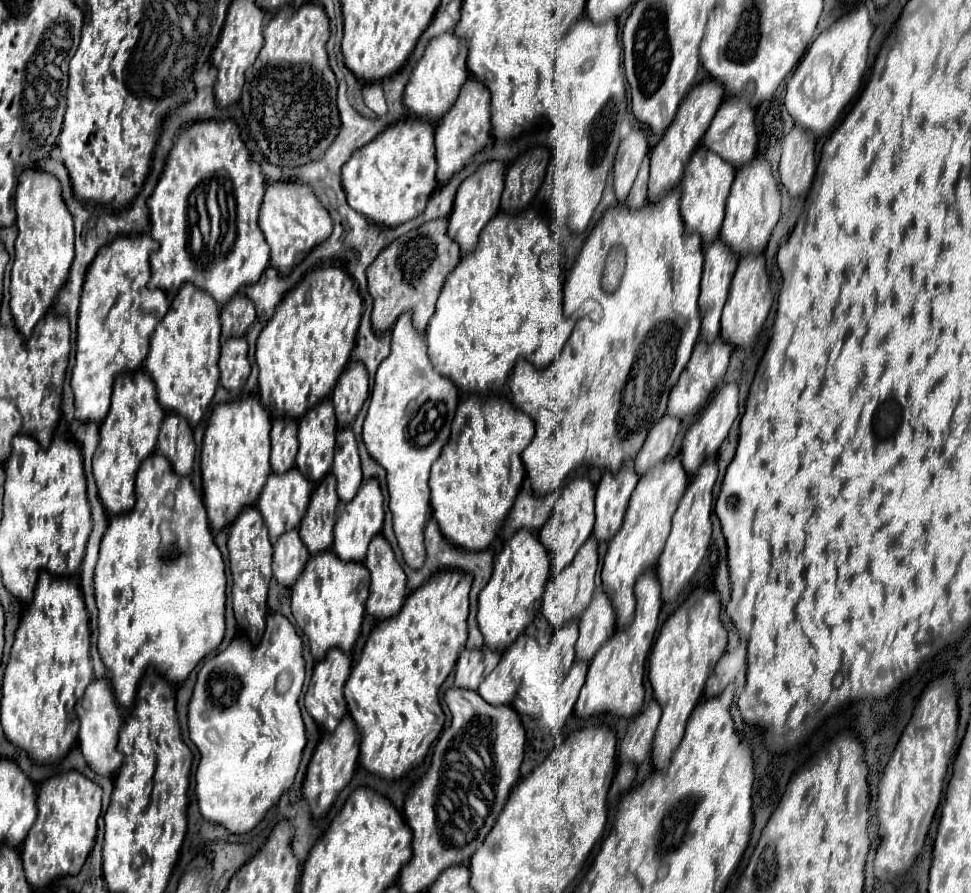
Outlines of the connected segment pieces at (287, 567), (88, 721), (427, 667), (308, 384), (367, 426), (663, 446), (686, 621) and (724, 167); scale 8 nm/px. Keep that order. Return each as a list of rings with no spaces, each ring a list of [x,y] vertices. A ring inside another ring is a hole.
[[[292,529],[276,539],[274,543],[274,561],[272,561],[272,573],[276,583],[284,587],[292,587],[302,569],[306,567],[310,559],[310,553],[306,545],[302,545],[302,539],[298,537],[298,529]]]
[[[108,679],[92,681],[90,687],[86,689],[84,697],[76,705],[76,711],[80,717],[80,733],[78,733],[80,751],[82,751],[88,767],[92,771],[96,771],[98,775],[116,775],[116,771],[122,767],[122,761],[124,761],[124,755],[116,751],[118,731],[122,727],[122,715],[120,715],[120,707],[116,703],[114,691],[110,687],[110,681]]]
[[[442,571],[442,573],[436,573],[434,577],[430,577],[430,579],[428,579],[422,587],[418,587],[414,593],[410,593],[408,599],[404,601],[402,611],[400,611],[396,617],[386,619],[386,621],[380,621],[380,623],[374,627],[374,631],[370,633],[370,637],[368,637],[368,641],[366,641],[366,647],[364,647],[364,651],[362,651],[362,655],[360,655],[360,661],[354,664],[354,669],[352,669],[348,681],[346,681],[346,685],[344,685],[344,697],[346,697],[346,703],[348,703],[348,713],[350,713],[350,717],[354,719],[356,727],[358,727],[358,731],[360,731],[360,735],[362,735],[362,739],[360,739],[360,763],[362,763],[362,767],[364,767],[368,773],[378,775],[380,779],[386,779],[386,781],[402,779],[410,769],[418,767],[418,765],[424,761],[424,757],[428,755],[430,745],[434,743],[434,739],[440,735],[440,731],[442,731],[442,727],[444,727],[446,715],[444,715],[444,711],[442,711],[438,693],[440,693],[442,683],[446,681],[446,677],[448,677],[450,671],[454,669],[454,663],[456,663],[456,659],[458,659],[458,655],[460,655],[460,651],[464,649],[466,639],[468,639],[468,623],[466,623],[466,619],[468,619],[468,607],[470,607],[470,603],[468,603],[470,581],[472,581],[472,577],[470,577],[468,573],[462,573],[462,571]]]
[[[336,265],[318,267],[316,271],[312,271],[312,275],[306,275],[304,281],[280,301],[274,317],[262,329],[256,343],[256,363],[260,369],[260,399],[272,419],[302,419],[308,409],[330,397],[334,385],[338,383],[338,377],[350,361],[362,309],[362,297],[358,295],[354,279]]]
[[[404,313],[398,317],[394,331],[392,331],[392,349],[390,355],[380,363],[368,415],[364,421],[364,445],[368,449],[368,455],[380,463],[386,469],[386,481],[388,481],[388,493],[390,493],[390,511],[394,515],[394,533],[398,539],[398,545],[404,553],[404,561],[410,569],[420,569],[426,559],[426,547],[424,547],[424,527],[430,519],[430,469],[432,463],[438,459],[444,443],[450,437],[450,423],[456,413],[460,393],[458,387],[444,375],[440,375],[426,353],[426,341],[424,337],[414,329],[412,325],[412,313]],[[424,401],[442,401],[448,409],[446,421],[442,429],[438,431],[438,437],[426,445],[418,447],[406,437],[406,427],[410,419],[416,415],[418,407]]]
[[[670,415],[662,417],[662,421],[658,421],[658,425],[654,425],[654,429],[650,429],[644,447],[640,449],[640,453],[636,457],[636,473],[638,475],[644,475],[654,465],[658,465],[666,459],[666,455],[672,449],[678,429],[680,429],[680,421]]]
[[[692,591],[690,597],[666,619],[652,647],[648,679],[654,687],[654,697],[662,707],[662,719],[656,729],[652,749],[652,765],[656,771],[668,769],[670,759],[684,737],[686,721],[702,695],[704,683],[726,651],[726,629],[720,621],[720,607],[722,605],[716,591]]]
[[[698,149],[690,163],[686,165],[684,177],[682,177],[682,205],[680,213],[684,219],[684,227],[688,233],[700,233],[704,245],[710,245],[714,239],[718,239],[722,221],[724,221],[724,207],[726,197],[730,193],[732,181],[736,177],[736,169],[724,161],[718,153],[708,149]]]

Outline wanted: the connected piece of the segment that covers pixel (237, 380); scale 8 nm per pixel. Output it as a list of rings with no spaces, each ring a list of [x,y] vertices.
[[[232,337],[230,341],[224,341],[220,355],[220,385],[226,391],[238,391],[246,383],[250,371],[246,337]]]

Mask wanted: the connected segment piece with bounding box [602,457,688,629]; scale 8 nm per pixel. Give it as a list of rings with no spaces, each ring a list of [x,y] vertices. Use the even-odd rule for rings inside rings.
[[[674,457],[674,459],[666,459],[662,465],[658,465],[658,469],[652,469],[650,473],[646,473],[646,477],[640,477],[630,497],[622,529],[608,543],[608,553],[604,557],[604,567],[602,567],[602,589],[612,599],[618,629],[626,629],[632,623],[634,609],[636,609],[634,583],[642,573],[656,569],[658,557],[670,533],[672,515],[686,487],[688,487],[688,475],[682,467],[680,457]]]

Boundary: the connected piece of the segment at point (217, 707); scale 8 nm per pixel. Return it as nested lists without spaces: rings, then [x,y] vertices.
[[[280,613],[268,615],[266,633],[256,649],[244,637],[236,637],[220,655],[202,665],[188,707],[188,729],[190,739],[200,751],[200,763],[196,769],[196,797],[200,813],[206,821],[218,823],[230,833],[248,833],[292,787],[306,745],[306,731],[298,707],[302,685],[302,639],[296,633],[296,627]]]

